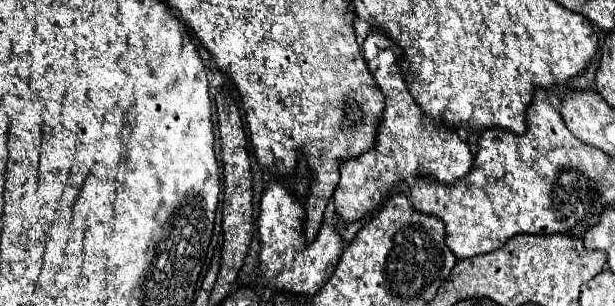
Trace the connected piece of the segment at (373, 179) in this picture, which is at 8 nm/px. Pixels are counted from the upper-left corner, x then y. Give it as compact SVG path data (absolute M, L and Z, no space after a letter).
M372 30L362 48L370 72L386 96L386 108L374 150L340 164L340 182L334 190L334 208L336 214L348 224L380 210L392 188L408 178L422 176L442 184L454 184L472 168L472 154L468 150L468 144L462 142L454 130L432 124L422 114L416 100L410 96L398 66L398 46L384 32Z

